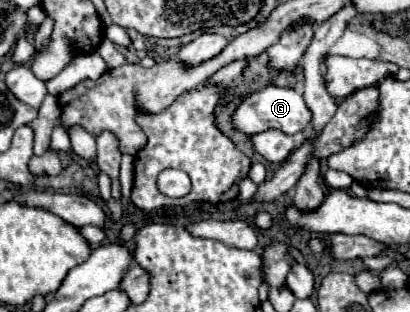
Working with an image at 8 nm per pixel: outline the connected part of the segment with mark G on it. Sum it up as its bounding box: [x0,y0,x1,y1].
[232,85,312,135]

